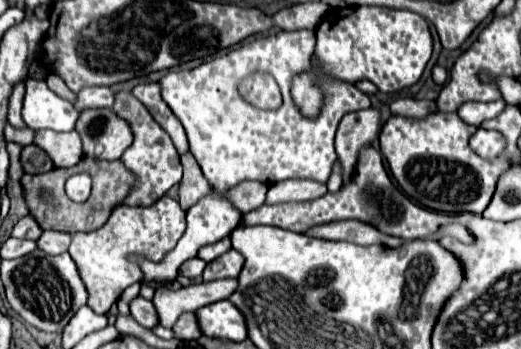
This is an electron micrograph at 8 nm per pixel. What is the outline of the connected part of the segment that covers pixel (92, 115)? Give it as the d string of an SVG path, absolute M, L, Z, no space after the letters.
M110 108L80 112L76 132L82 138L84 156L98 160L118 160L132 144L132 130Z

